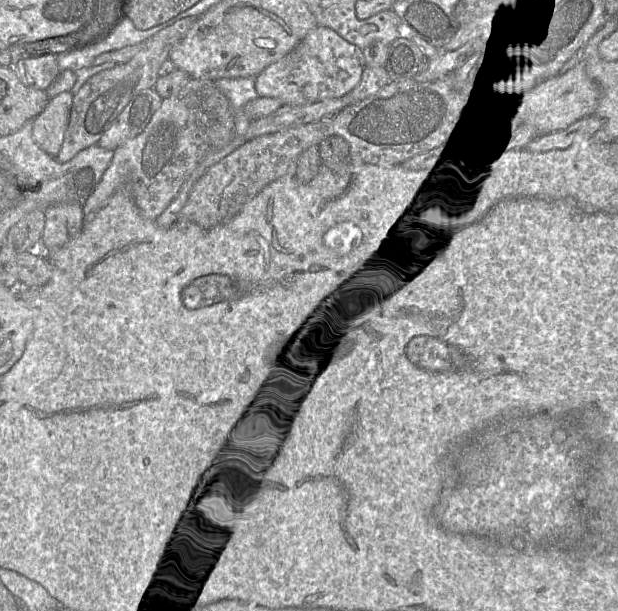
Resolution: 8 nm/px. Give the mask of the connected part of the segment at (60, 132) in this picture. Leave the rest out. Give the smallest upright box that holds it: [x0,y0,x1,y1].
[34,91,73,157]

